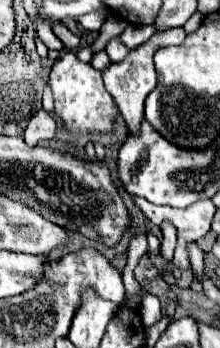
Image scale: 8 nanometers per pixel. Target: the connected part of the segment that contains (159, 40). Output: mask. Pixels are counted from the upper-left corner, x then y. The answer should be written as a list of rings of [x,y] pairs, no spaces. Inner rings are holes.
[[[183,27],[173,28],[167,32],[156,33],[151,36],[151,40],[147,40],[145,44],[133,48],[123,62],[117,62],[117,64],[109,64],[105,70],[103,70],[103,80],[105,80],[105,88],[107,92],[113,96],[113,100],[117,102],[127,126],[129,126],[129,132],[135,132],[141,124],[141,118],[143,118],[143,102],[145,98],[149,96],[149,92],[155,88],[157,84],[157,74],[155,74],[155,66],[153,66],[153,54],[160,47],[179,45],[186,38],[187,34]]]

